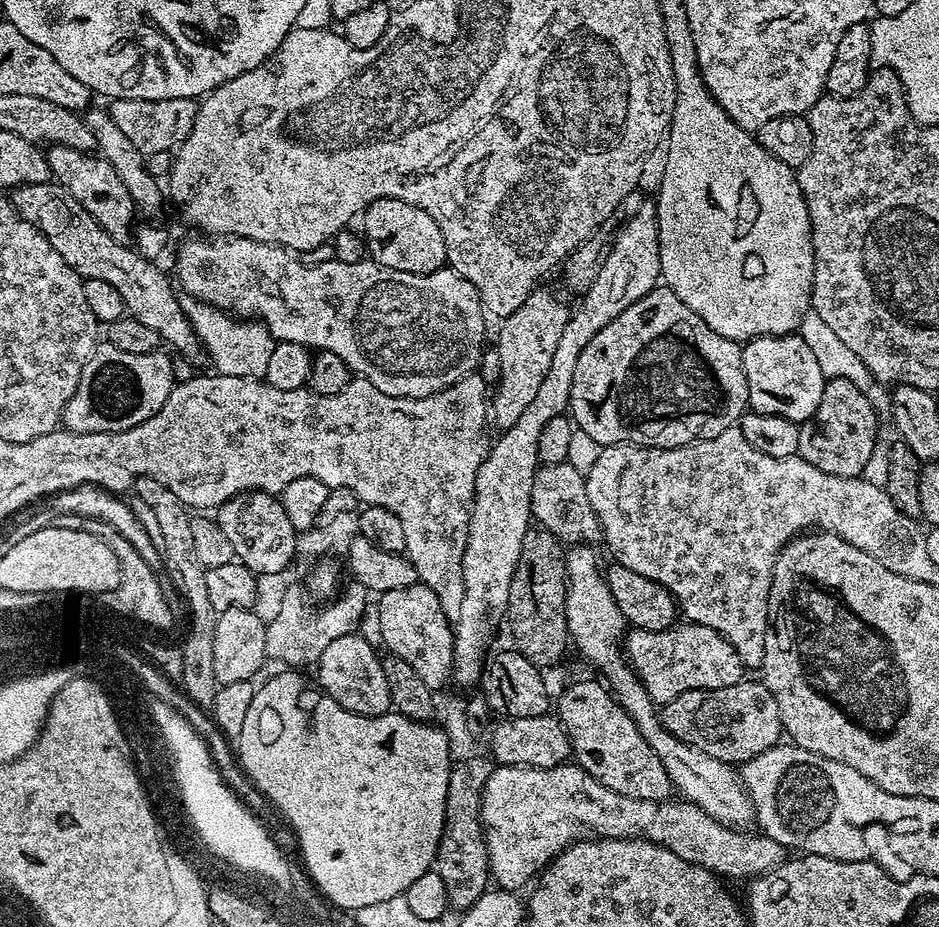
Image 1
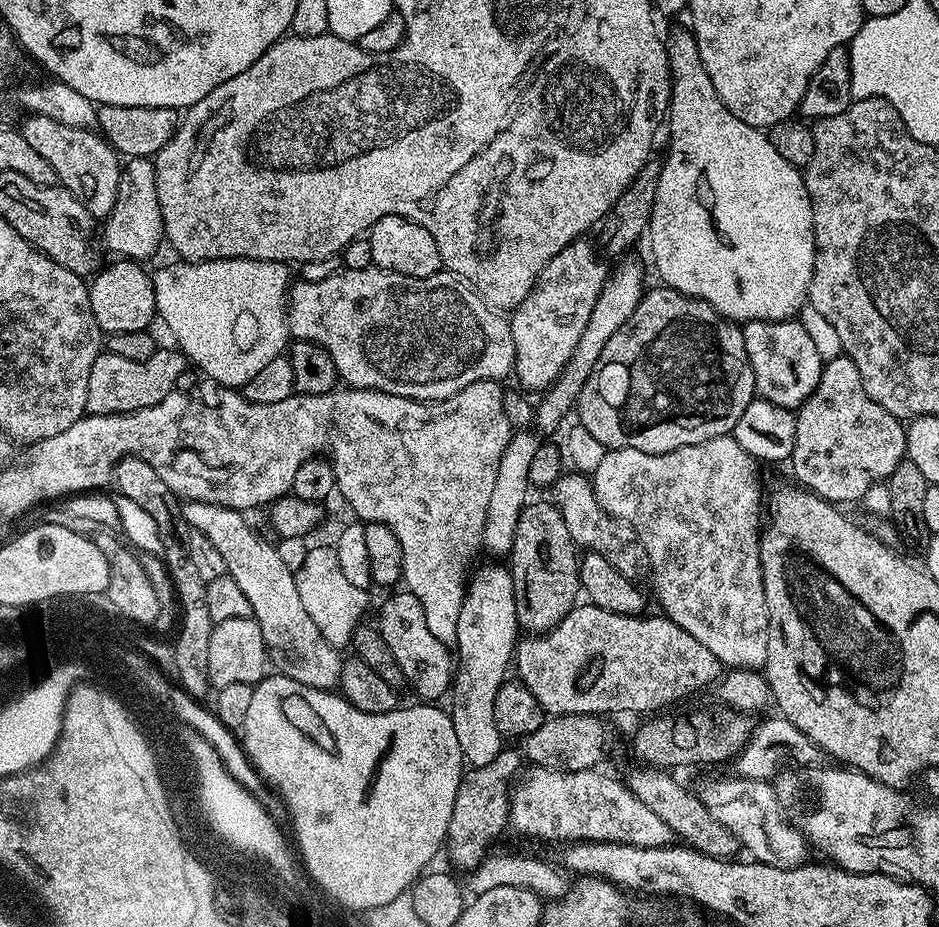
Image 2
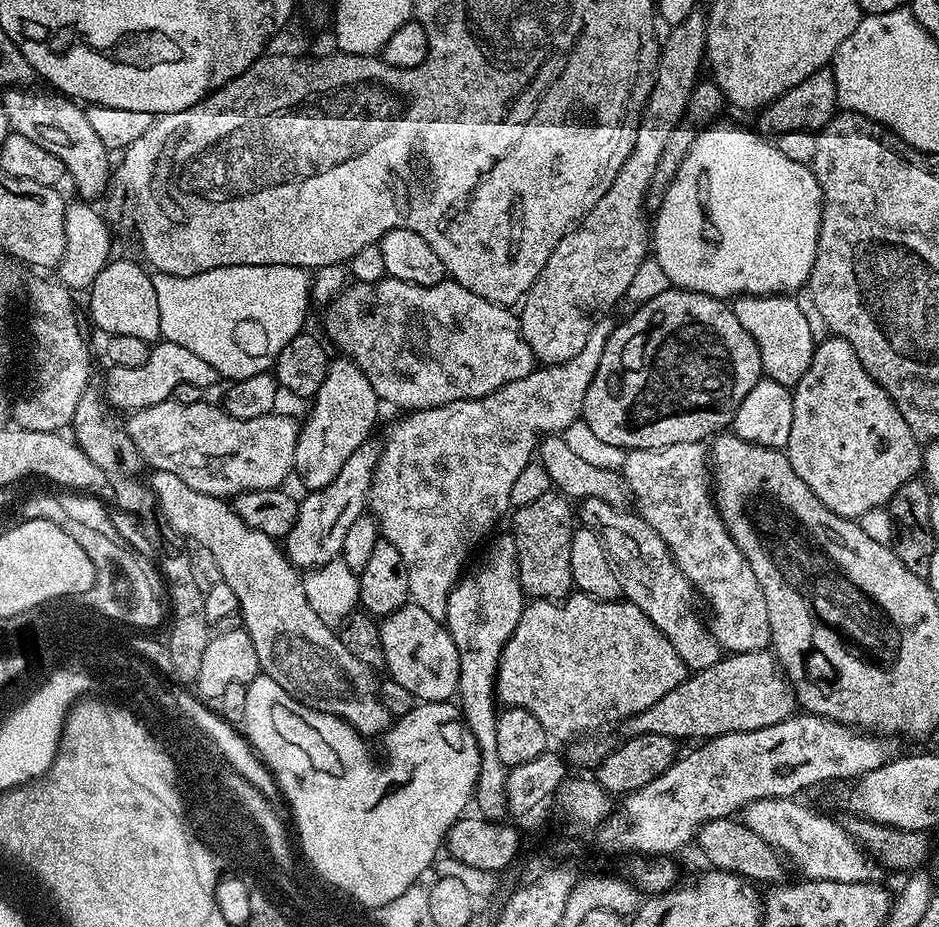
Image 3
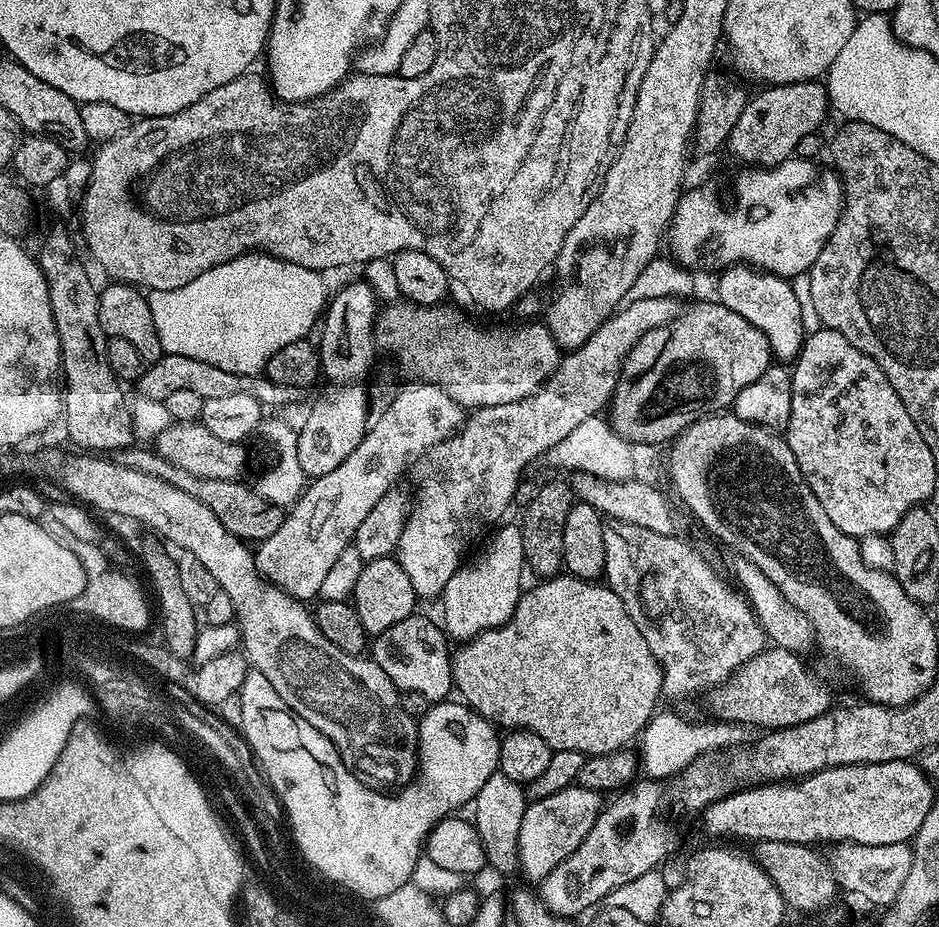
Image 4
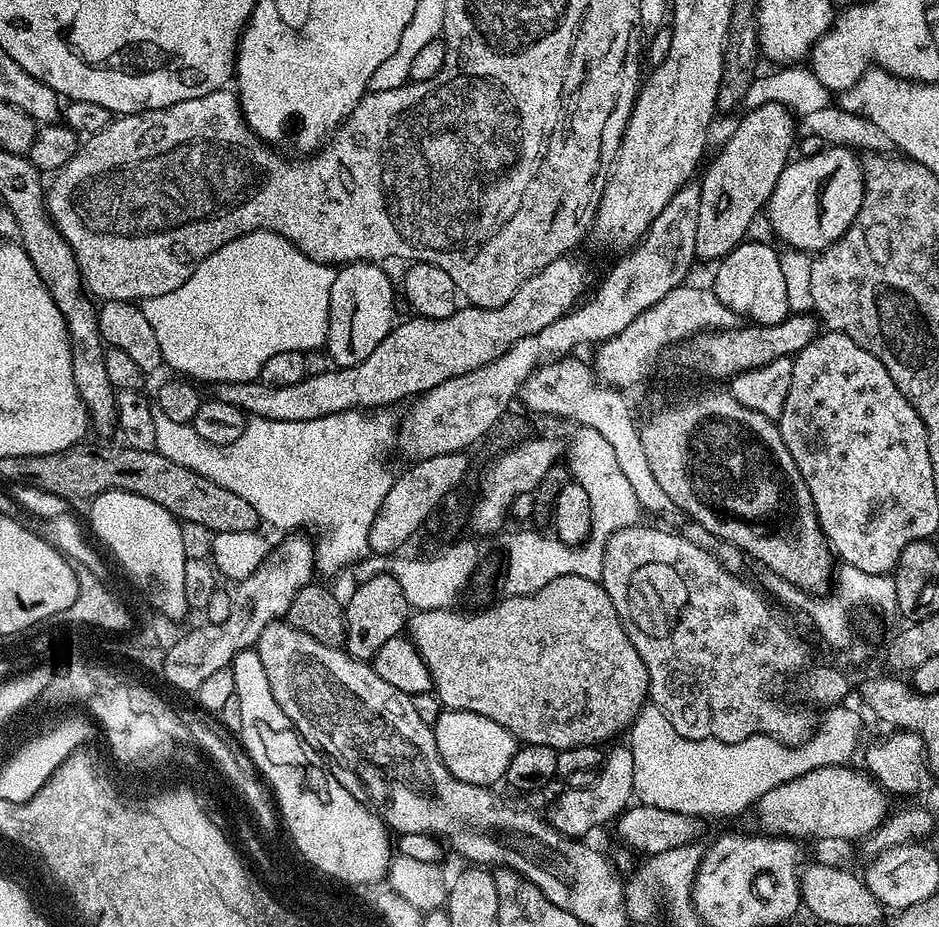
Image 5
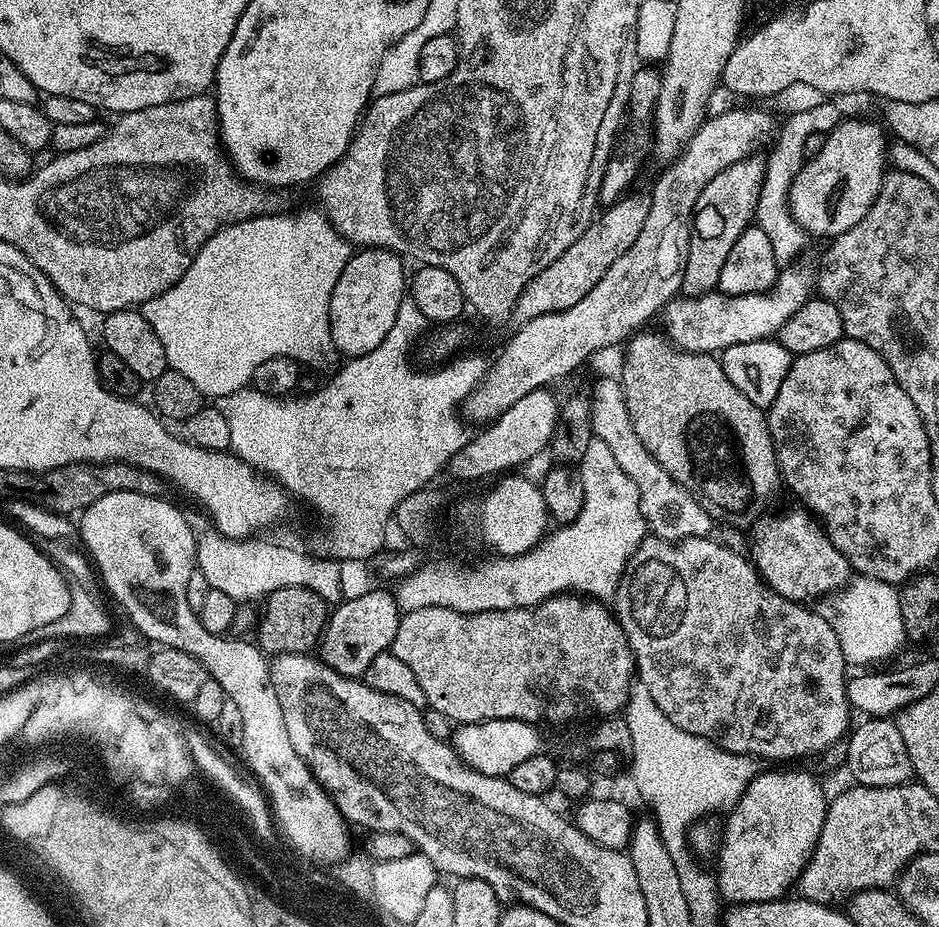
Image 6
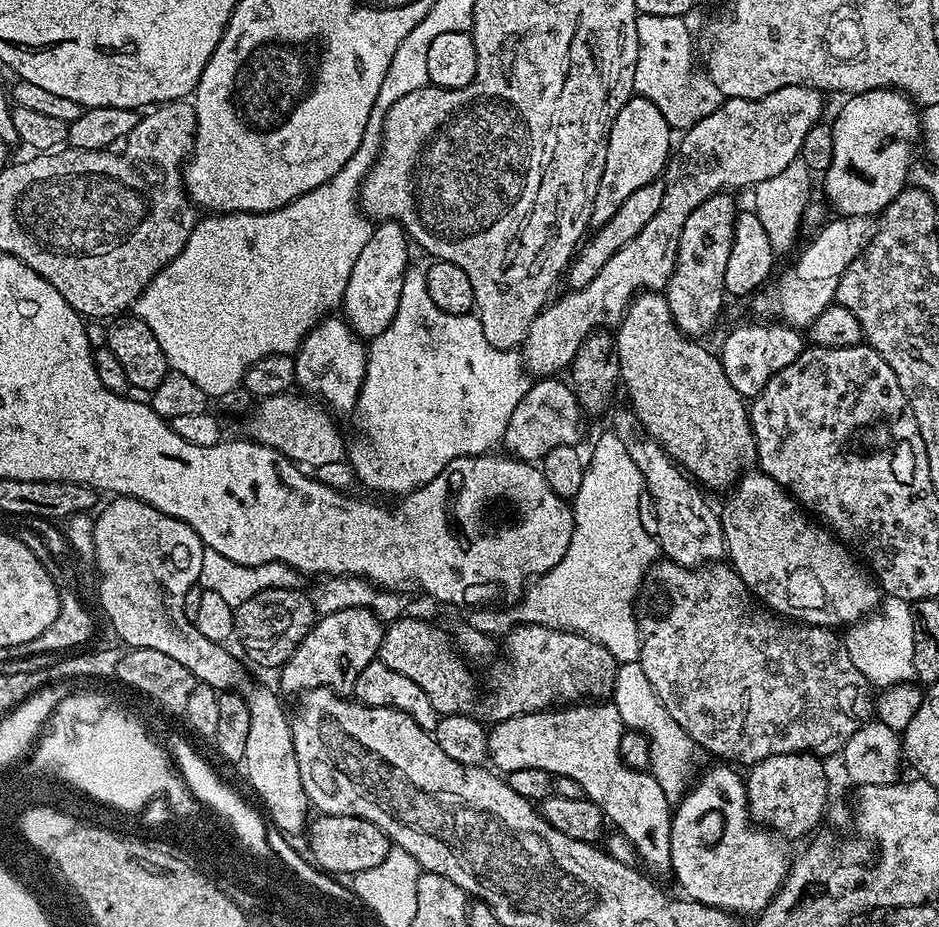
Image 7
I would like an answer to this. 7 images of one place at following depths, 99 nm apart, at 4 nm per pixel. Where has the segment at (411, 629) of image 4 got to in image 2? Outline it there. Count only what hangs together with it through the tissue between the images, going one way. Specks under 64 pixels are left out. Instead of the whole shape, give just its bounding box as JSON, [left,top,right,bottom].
[378,590,454,698]

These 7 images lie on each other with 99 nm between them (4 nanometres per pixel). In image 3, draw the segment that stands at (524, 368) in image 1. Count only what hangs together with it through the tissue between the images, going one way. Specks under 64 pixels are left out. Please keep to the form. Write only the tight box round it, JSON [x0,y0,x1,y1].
[519,10,707,365]

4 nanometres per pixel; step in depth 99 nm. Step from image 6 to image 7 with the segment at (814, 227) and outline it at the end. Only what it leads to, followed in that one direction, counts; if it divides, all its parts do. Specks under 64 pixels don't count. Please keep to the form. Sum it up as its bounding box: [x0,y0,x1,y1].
[823,88,921,217]

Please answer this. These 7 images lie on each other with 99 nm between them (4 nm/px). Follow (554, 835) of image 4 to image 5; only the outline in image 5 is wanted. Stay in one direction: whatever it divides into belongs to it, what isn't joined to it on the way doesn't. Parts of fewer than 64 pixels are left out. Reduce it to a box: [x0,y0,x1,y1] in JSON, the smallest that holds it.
[548,745,635,838]

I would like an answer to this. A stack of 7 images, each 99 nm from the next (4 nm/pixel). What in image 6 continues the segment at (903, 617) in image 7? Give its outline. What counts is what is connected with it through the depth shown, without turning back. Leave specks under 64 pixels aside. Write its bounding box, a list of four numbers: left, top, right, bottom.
[822,578,907,668]

